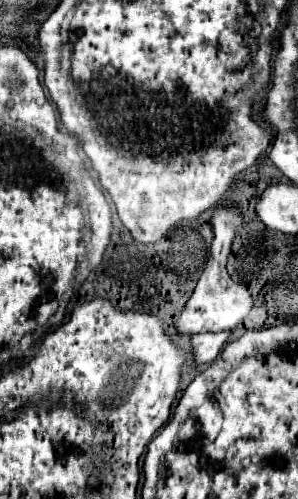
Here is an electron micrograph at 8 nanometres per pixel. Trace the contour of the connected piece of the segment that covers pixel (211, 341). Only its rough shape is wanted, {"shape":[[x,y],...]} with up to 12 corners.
{"shape":[[232,331],[194,335],[194,363],[208,365],[218,357]]}

